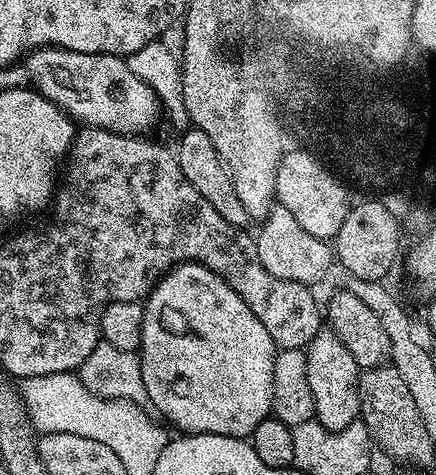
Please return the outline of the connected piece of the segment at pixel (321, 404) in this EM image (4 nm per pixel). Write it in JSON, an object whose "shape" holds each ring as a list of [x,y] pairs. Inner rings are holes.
{"shape":[[[332,329],[318,331],[305,351],[307,357],[307,382],[311,384],[311,397],[315,397],[315,419],[327,431],[341,431],[359,419],[359,368],[347,345],[339,341]]]}

